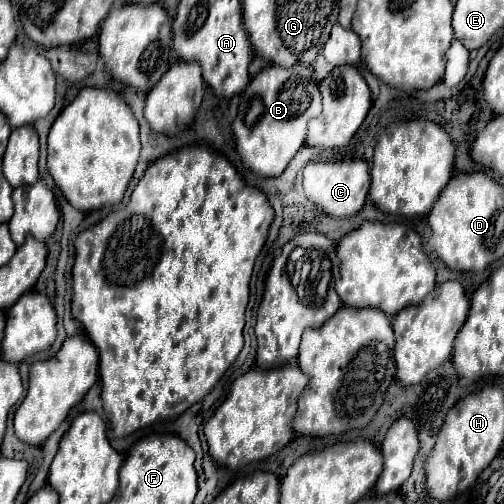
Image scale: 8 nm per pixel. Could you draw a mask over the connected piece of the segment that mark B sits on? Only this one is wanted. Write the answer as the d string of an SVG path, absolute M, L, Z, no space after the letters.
M295 63L291 67L271 65L259 71L241 95L239 113L233 121L237 153L247 169L261 177L277 177L285 171L293 155L305 145L307 121L321 111L321 91L313 77L313 65Z

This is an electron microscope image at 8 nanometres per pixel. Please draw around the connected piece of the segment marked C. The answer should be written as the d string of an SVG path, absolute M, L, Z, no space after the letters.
M335 161L335 163L309 163L303 171L303 189L305 195L317 205L321 207L325 213L333 215L333 217L351 217L355 215L363 203L365 203L365 195L369 191L369 165L365 161Z

